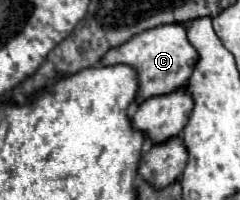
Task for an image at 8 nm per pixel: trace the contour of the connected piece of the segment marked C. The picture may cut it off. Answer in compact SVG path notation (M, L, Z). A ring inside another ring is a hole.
M171 23L171 25L165 25L165 27L153 27L149 31L143 31L143 33L135 35L133 39L129 39L127 43L123 43L115 49L109 49L103 55L101 65L105 65L105 67L109 67L109 65L129 65L137 71L139 91L137 91L135 103L139 105L139 103L143 103L151 97L169 95L169 93L177 91L189 79L195 61L197 61L197 51L187 41L183 25Z

